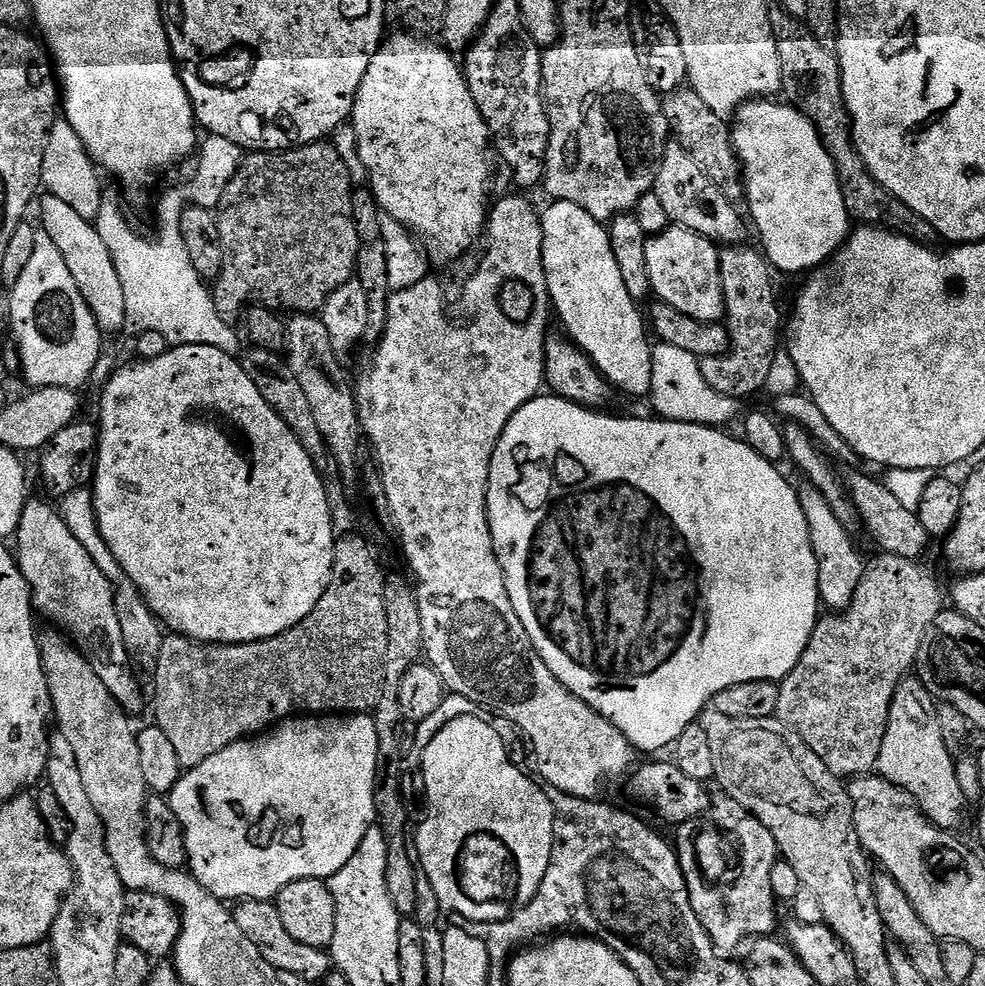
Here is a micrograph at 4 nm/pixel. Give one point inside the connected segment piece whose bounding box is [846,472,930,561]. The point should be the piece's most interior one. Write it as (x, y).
(898, 532)

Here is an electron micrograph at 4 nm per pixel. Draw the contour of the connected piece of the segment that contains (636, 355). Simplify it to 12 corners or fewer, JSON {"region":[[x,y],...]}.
{"region":[[540,217],[548,299],[613,389],[647,397],[654,344],[607,227]]}

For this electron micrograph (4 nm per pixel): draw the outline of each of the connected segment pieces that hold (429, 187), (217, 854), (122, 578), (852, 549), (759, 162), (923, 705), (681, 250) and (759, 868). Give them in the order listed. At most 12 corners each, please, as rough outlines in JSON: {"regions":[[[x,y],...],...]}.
{"regions":[[[400,30],[351,126],[433,265],[483,237],[490,125],[447,47]],[[368,714],[187,769],[187,871],[225,902],[338,874],[377,823]],[[88,488],[62,515],[116,590],[131,655],[155,661],[162,625],[104,541]],[[810,483],[798,488],[823,607],[850,606],[866,560]],[[791,104],[734,117],[746,205],[777,273],[808,274],[850,235],[839,183],[804,157]],[[918,678],[894,694],[875,771],[943,832],[964,820],[938,704]],[[669,226],[649,239],[657,301],[715,324],[726,316],[721,249]],[[734,798],[675,849],[698,922],[728,954],[775,933],[770,830]]]}

